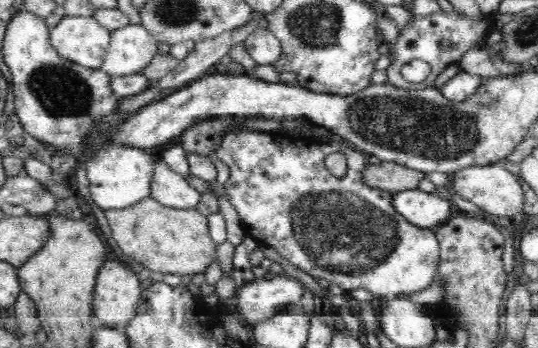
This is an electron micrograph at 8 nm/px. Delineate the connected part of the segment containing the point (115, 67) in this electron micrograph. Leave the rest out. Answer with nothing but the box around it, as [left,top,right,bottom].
[101,23,159,76]

